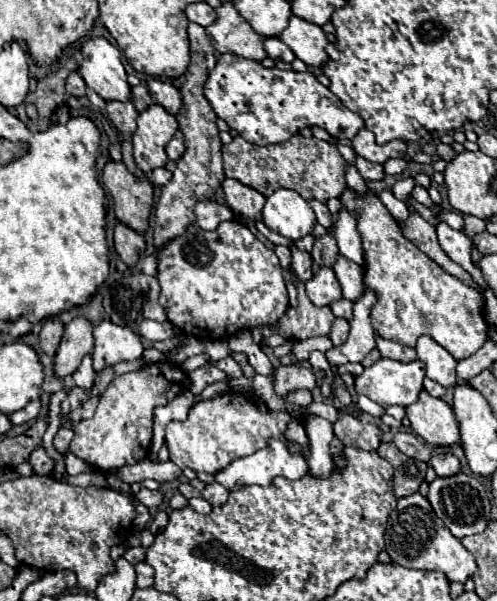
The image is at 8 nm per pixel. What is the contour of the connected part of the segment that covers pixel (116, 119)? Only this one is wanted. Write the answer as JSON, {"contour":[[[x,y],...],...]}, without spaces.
{"contour":[[[108,101],[106,105],[108,117],[116,125],[116,129],[124,135],[132,135],[136,131],[136,119],[138,111],[134,109],[132,101]]]}

